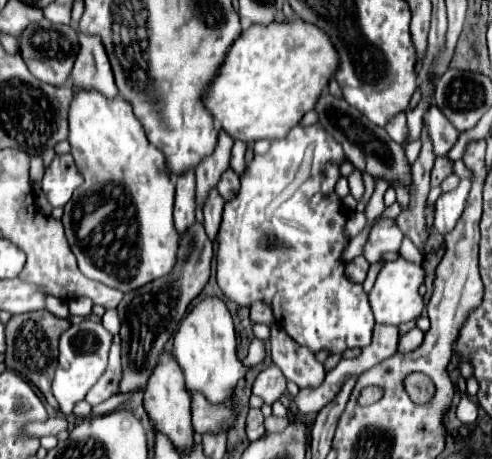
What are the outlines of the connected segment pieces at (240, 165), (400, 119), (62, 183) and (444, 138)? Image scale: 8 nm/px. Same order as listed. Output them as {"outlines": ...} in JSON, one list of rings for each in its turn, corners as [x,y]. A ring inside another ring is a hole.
{"outlines":[[[[235,142],[235,146],[233,146],[231,168],[233,168],[233,172],[237,176],[243,176],[245,174],[245,148],[247,148],[245,142]]],[[[399,112],[387,126],[385,126],[385,132],[389,134],[391,140],[395,142],[403,142],[407,138],[407,124],[405,124],[405,112]]],[[[71,154],[55,156],[51,166],[45,170],[43,176],[43,192],[53,208],[65,206],[71,200],[73,190],[81,184],[81,174],[75,168]]],[[[431,106],[427,112],[427,132],[436,156],[447,154],[459,136],[459,132],[453,130],[449,120],[435,106]]]]}

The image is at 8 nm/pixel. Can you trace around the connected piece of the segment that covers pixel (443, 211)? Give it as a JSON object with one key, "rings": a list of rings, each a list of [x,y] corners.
{"rings":[[[459,182],[455,190],[439,196],[435,204],[435,228],[441,236],[449,234],[455,228],[457,220],[465,210],[469,190],[471,190],[471,182]]]}

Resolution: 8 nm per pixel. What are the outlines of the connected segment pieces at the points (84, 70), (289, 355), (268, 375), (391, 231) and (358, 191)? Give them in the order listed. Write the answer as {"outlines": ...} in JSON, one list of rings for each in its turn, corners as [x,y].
{"outlines":[[[[79,32],[79,54],[71,72],[71,80],[77,88],[101,90],[107,98],[117,96],[111,64],[99,36]]],[[[277,324],[271,326],[271,358],[297,386],[319,386],[325,378],[325,364],[315,358],[315,352],[293,342]]],[[[271,366],[265,368],[253,382],[253,394],[259,396],[265,404],[273,404],[281,398],[283,394],[283,374],[279,368]]],[[[381,218],[371,228],[371,234],[363,248],[363,256],[369,260],[369,264],[377,264],[383,252],[397,252],[401,246],[401,240],[403,240],[403,234],[395,224],[395,220]]],[[[353,170],[347,180],[349,180],[349,190],[351,190],[353,198],[359,200],[359,198],[363,196],[363,178],[361,178],[361,170]]]]}

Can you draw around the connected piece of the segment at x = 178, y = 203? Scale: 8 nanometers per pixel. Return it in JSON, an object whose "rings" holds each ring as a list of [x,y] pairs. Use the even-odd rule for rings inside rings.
{"rings":[[[183,174],[177,178],[175,190],[175,228],[185,234],[195,224],[195,174]]]}

